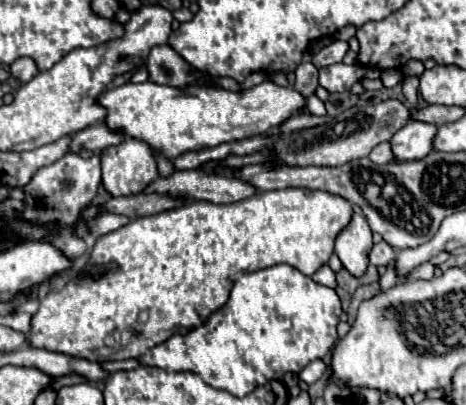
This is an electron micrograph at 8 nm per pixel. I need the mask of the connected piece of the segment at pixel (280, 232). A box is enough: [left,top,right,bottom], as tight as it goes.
[29,187,353,361]

